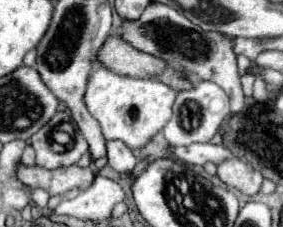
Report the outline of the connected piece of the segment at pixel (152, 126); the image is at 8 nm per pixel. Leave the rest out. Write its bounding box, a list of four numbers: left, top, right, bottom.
[85,66,177,150]

